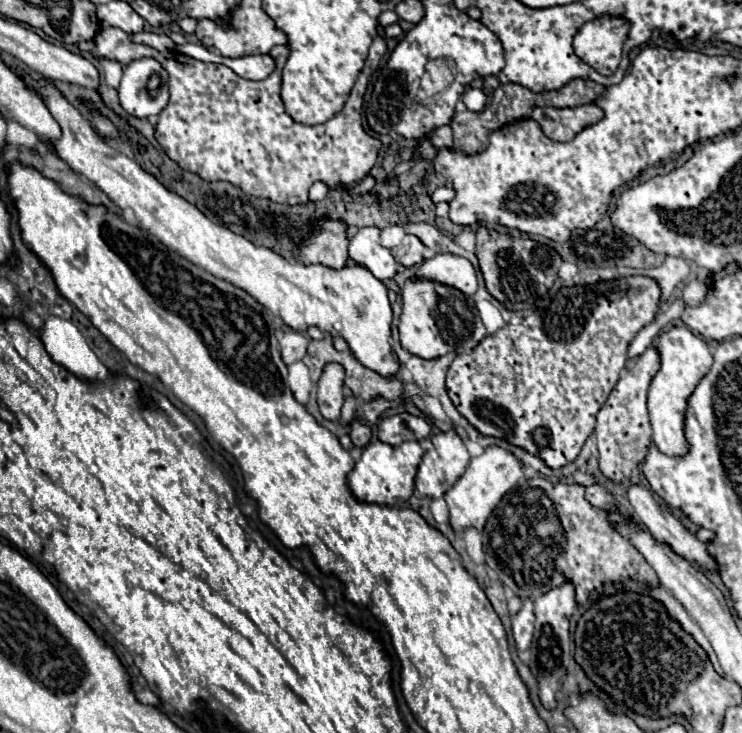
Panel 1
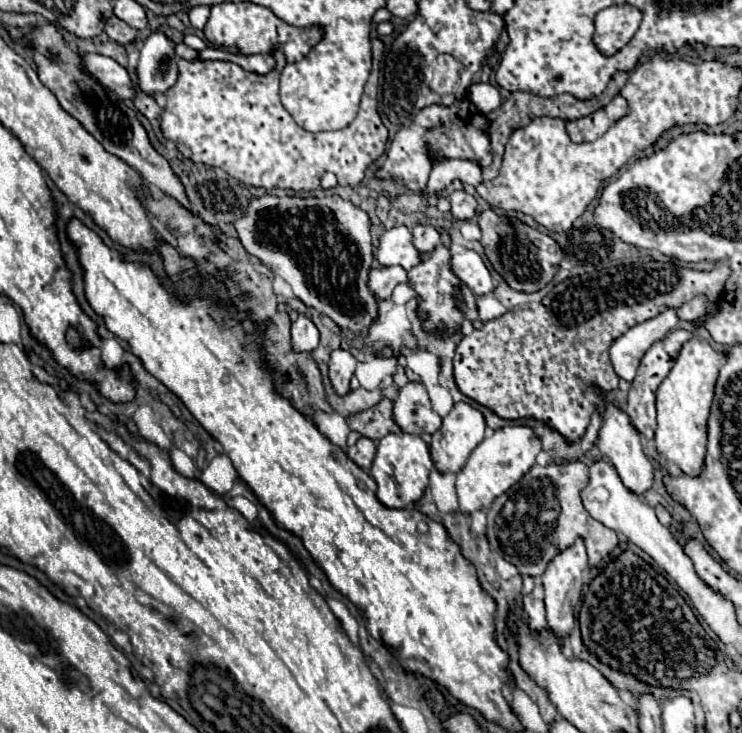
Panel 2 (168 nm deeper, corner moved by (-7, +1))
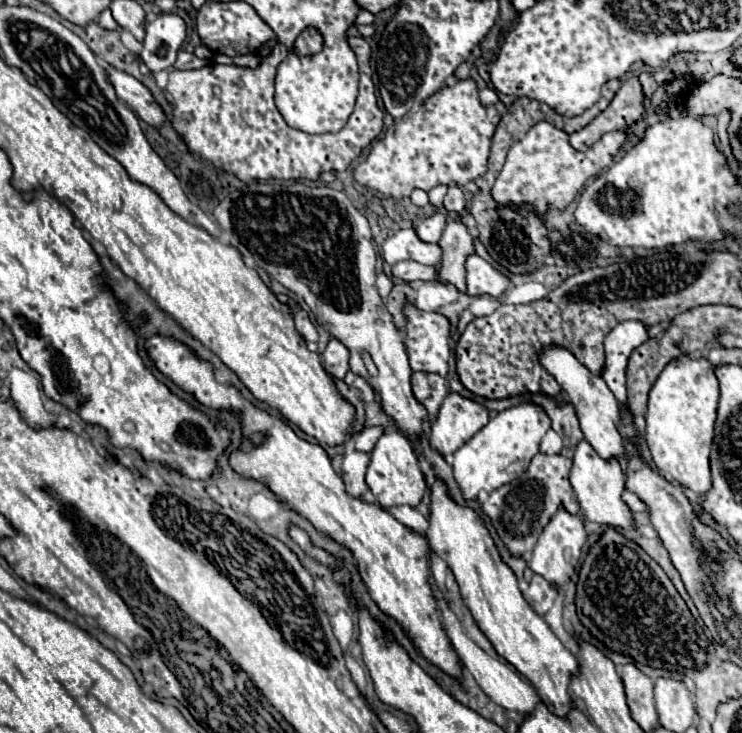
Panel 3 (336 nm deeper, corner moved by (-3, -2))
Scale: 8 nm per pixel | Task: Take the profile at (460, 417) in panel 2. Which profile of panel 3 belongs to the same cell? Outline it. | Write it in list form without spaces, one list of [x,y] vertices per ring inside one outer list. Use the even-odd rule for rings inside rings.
[[[449,392],[431,426],[431,448],[443,456],[455,452],[471,434],[479,432],[479,426],[487,424],[487,418],[489,410],[483,404]]]

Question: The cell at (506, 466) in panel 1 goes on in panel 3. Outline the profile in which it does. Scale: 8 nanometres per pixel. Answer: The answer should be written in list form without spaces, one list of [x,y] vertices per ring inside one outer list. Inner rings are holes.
[[[523,402],[493,414],[489,422],[455,452],[453,458],[455,480],[461,486],[465,500],[477,498],[479,490],[491,492],[519,478],[527,470],[531,458],[539,452],[539,442],[549,428],[551,428],[551,420],[545,414],[545,410],[531,402]]]

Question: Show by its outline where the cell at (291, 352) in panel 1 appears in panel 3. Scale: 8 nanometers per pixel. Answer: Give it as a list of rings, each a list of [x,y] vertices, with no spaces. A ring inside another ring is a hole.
[[[299,310],[299,312],[295,314],[295,326],[297,326],[297,330],[305,336],[307,342],[317,342],[317,340],[319,340],[317,328],[311,324],[309,314],[307,314],[305,310]]]

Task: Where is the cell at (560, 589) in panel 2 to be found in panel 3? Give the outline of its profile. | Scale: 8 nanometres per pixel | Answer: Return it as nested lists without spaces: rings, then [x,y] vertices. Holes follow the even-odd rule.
[[[557,508],[553,518],[549,520],[549,524],[539,534],[539,540],[537,540],[531,560],[529,560],[529,568],[535,574],[543,574],[543,578],[547,578],[549,582],[555,582],[555,586],[561,588],[573,576],[575,564],[579,562],[581,548],[585,542],[587,542],[587,532],[583,526],[583,518],[577,514],[569,514],[565,508]]]

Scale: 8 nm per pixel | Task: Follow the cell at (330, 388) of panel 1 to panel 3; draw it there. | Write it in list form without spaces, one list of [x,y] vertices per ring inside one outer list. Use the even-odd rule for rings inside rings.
[[[331,338],[327,348],[323,350],[323,366],[333,378],[345,378],[349,370],[349,350],[337,340]]]

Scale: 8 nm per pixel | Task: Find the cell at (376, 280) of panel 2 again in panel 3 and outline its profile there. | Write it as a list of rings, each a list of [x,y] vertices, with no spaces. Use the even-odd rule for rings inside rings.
[[[399,262],[393,266],[393,276],[411,282],[411,280],[439,280],[437,266],[425,266],[417,262]]]

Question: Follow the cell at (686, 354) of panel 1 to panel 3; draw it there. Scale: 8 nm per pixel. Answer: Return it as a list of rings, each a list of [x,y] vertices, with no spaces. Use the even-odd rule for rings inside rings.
[[[679,356],[671,360],[651,388],[645,412],[647,446],[657,470],[703,498],[705,492],[711,490],[709,452],[715,436],[719,402],[719,382],[713,368],[715,366],[705,358],[691,360],[689,356]]]

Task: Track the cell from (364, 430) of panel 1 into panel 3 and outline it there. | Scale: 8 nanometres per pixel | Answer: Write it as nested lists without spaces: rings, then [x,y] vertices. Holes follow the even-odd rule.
[[[347,450],[343,456],[343,482],[347,488],[347,494],[353,498],[361,498],[369,486],[365,484],[365,472],[369,464],[369,454]]]

